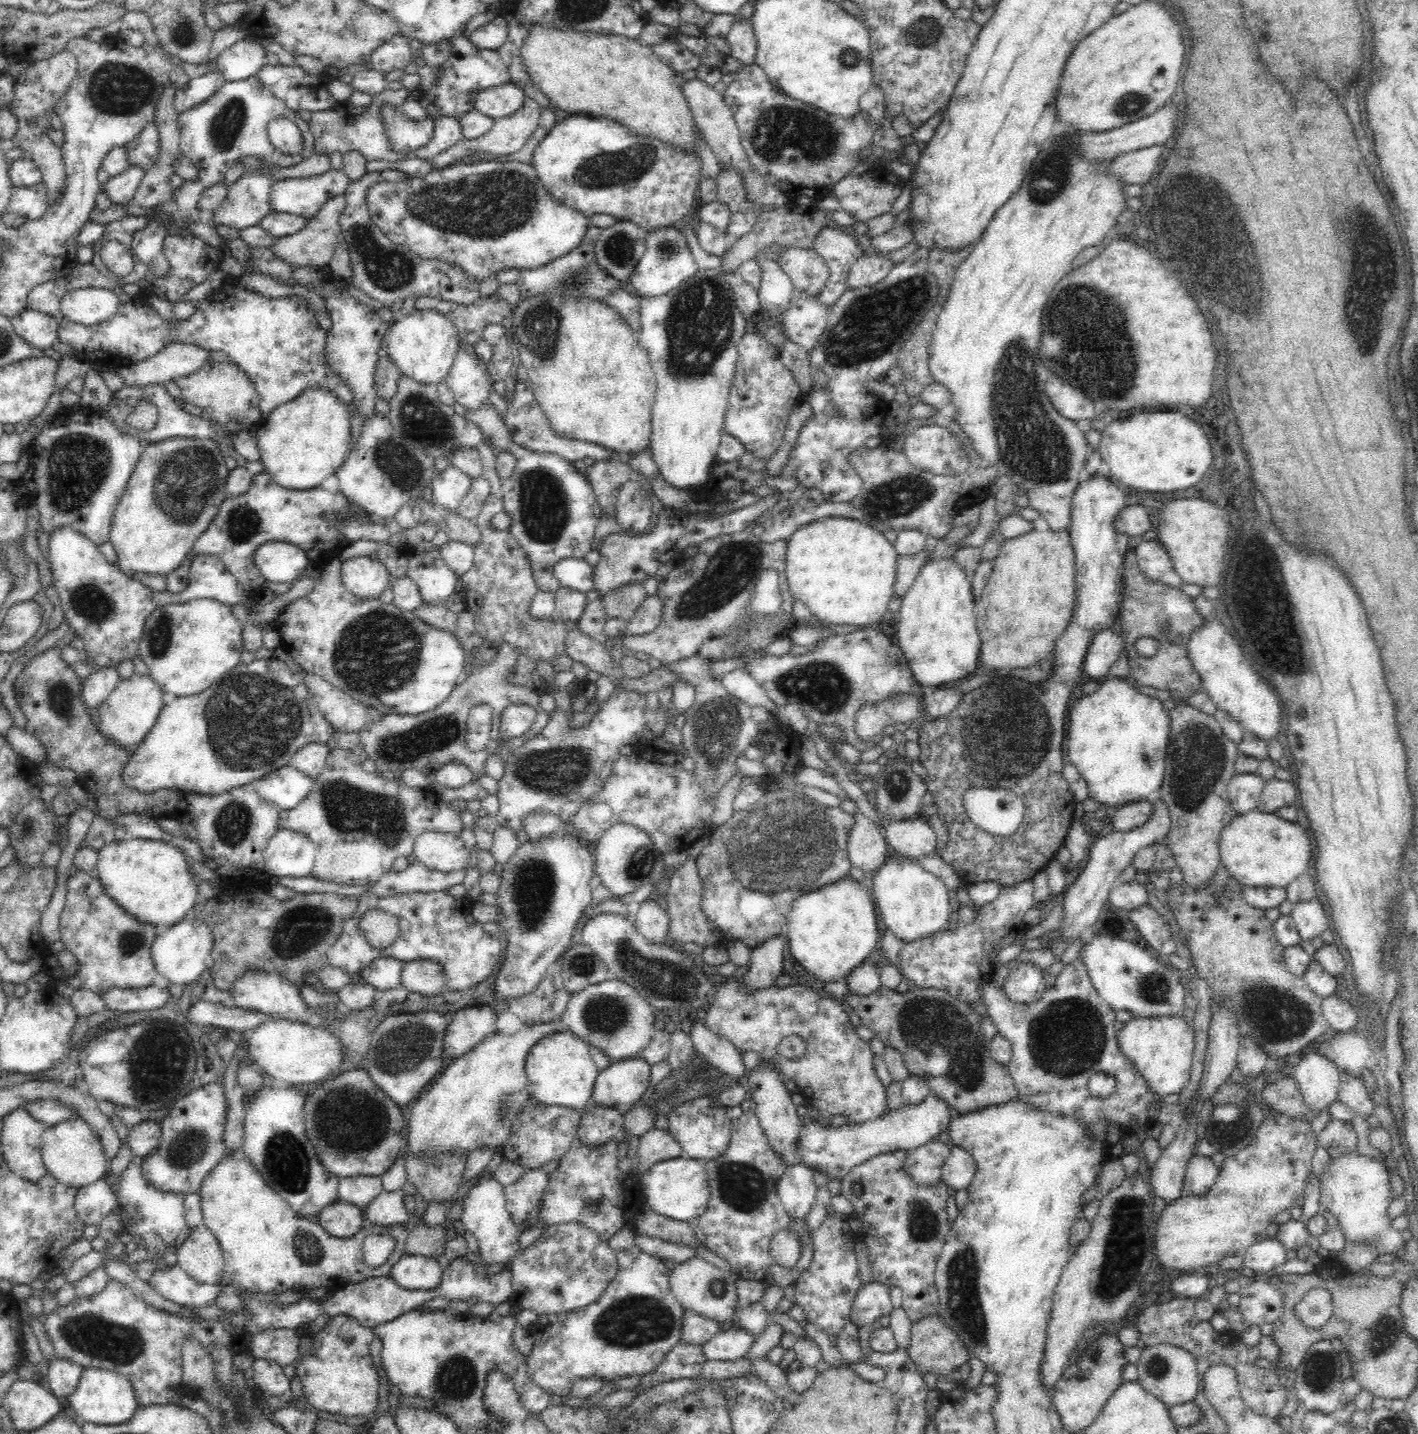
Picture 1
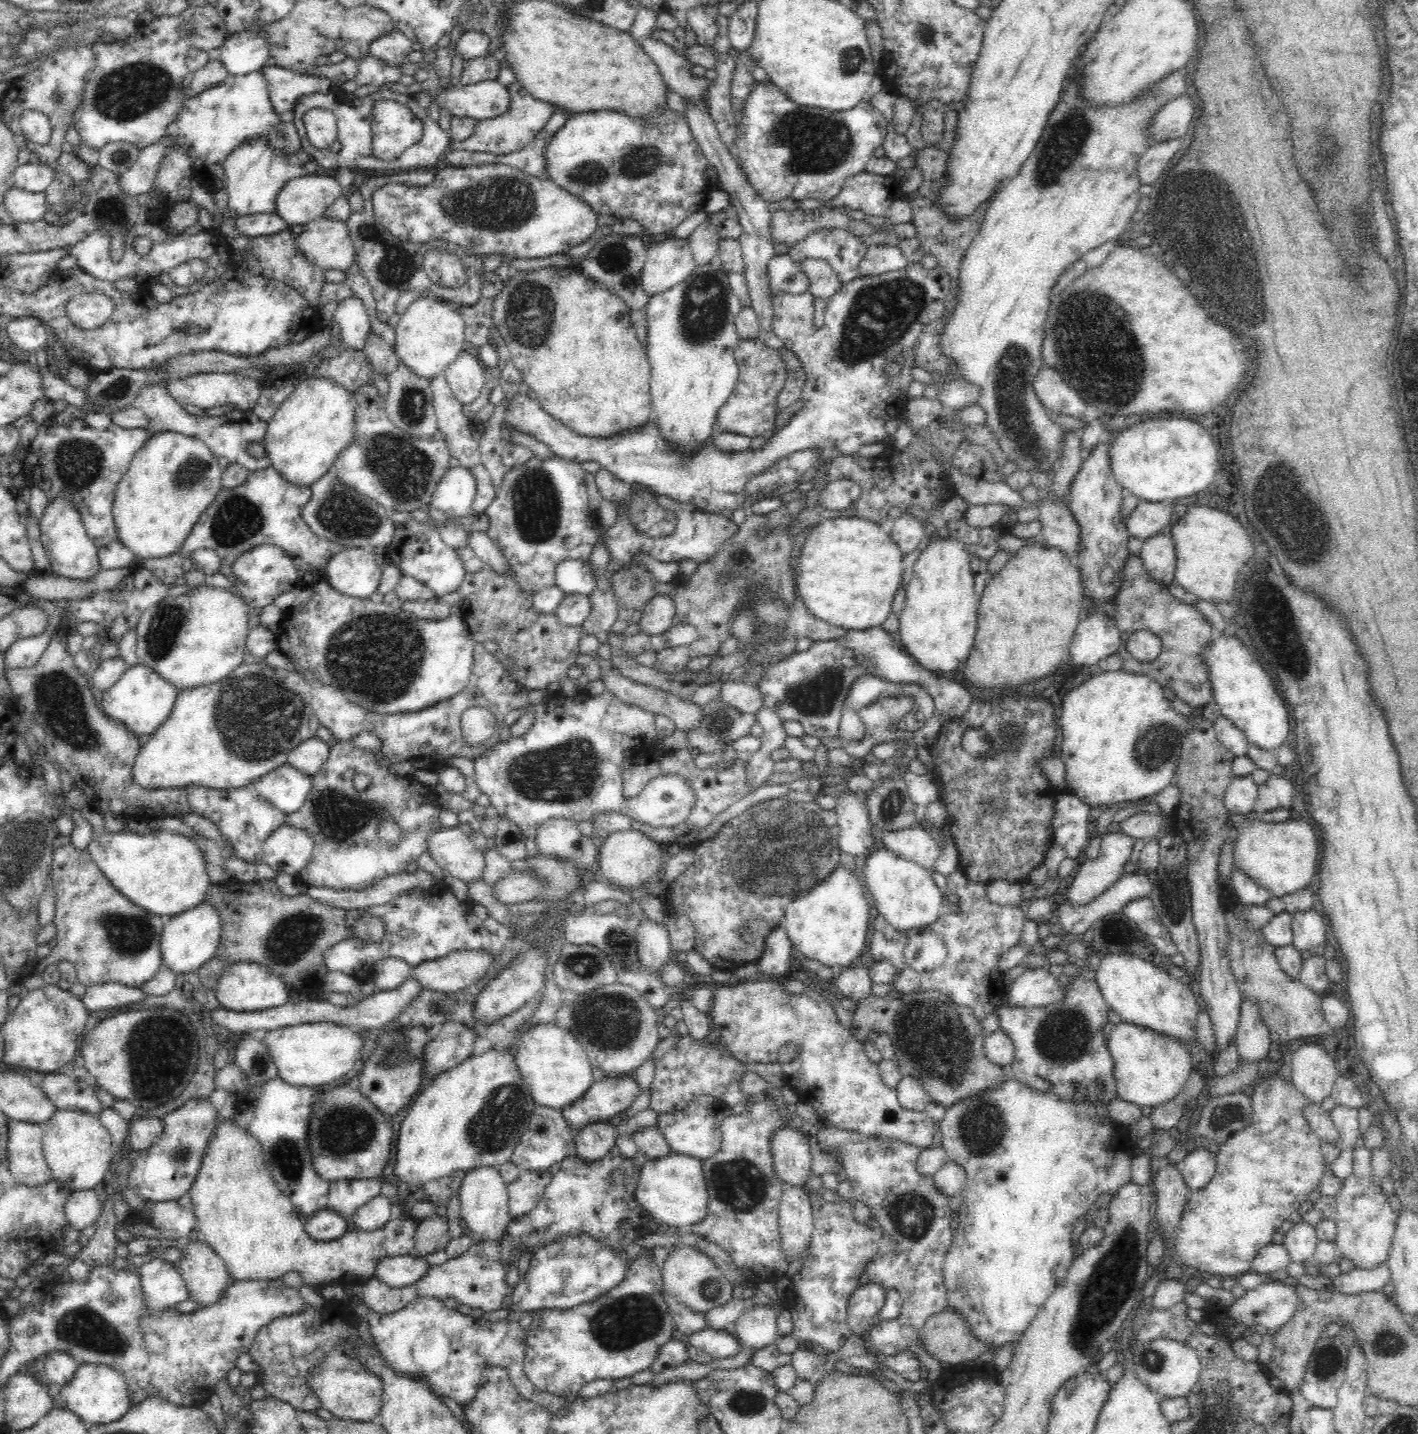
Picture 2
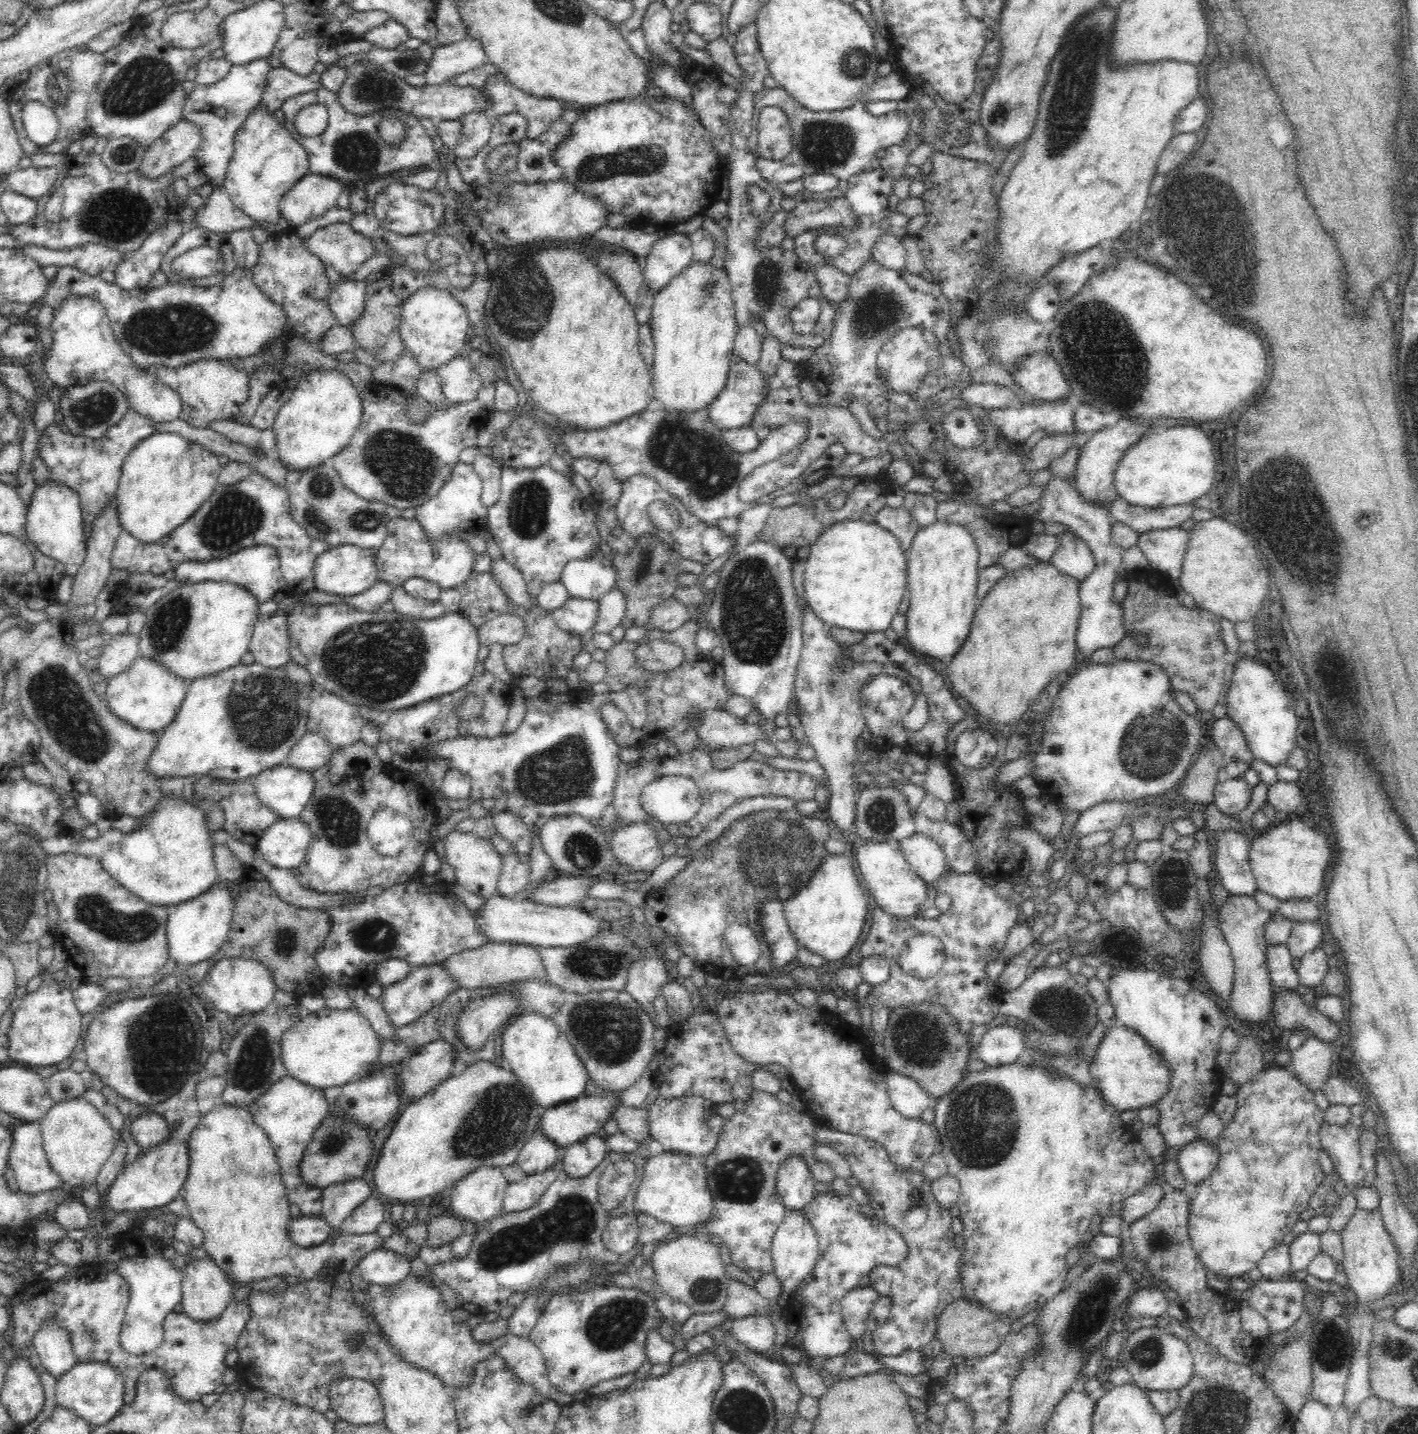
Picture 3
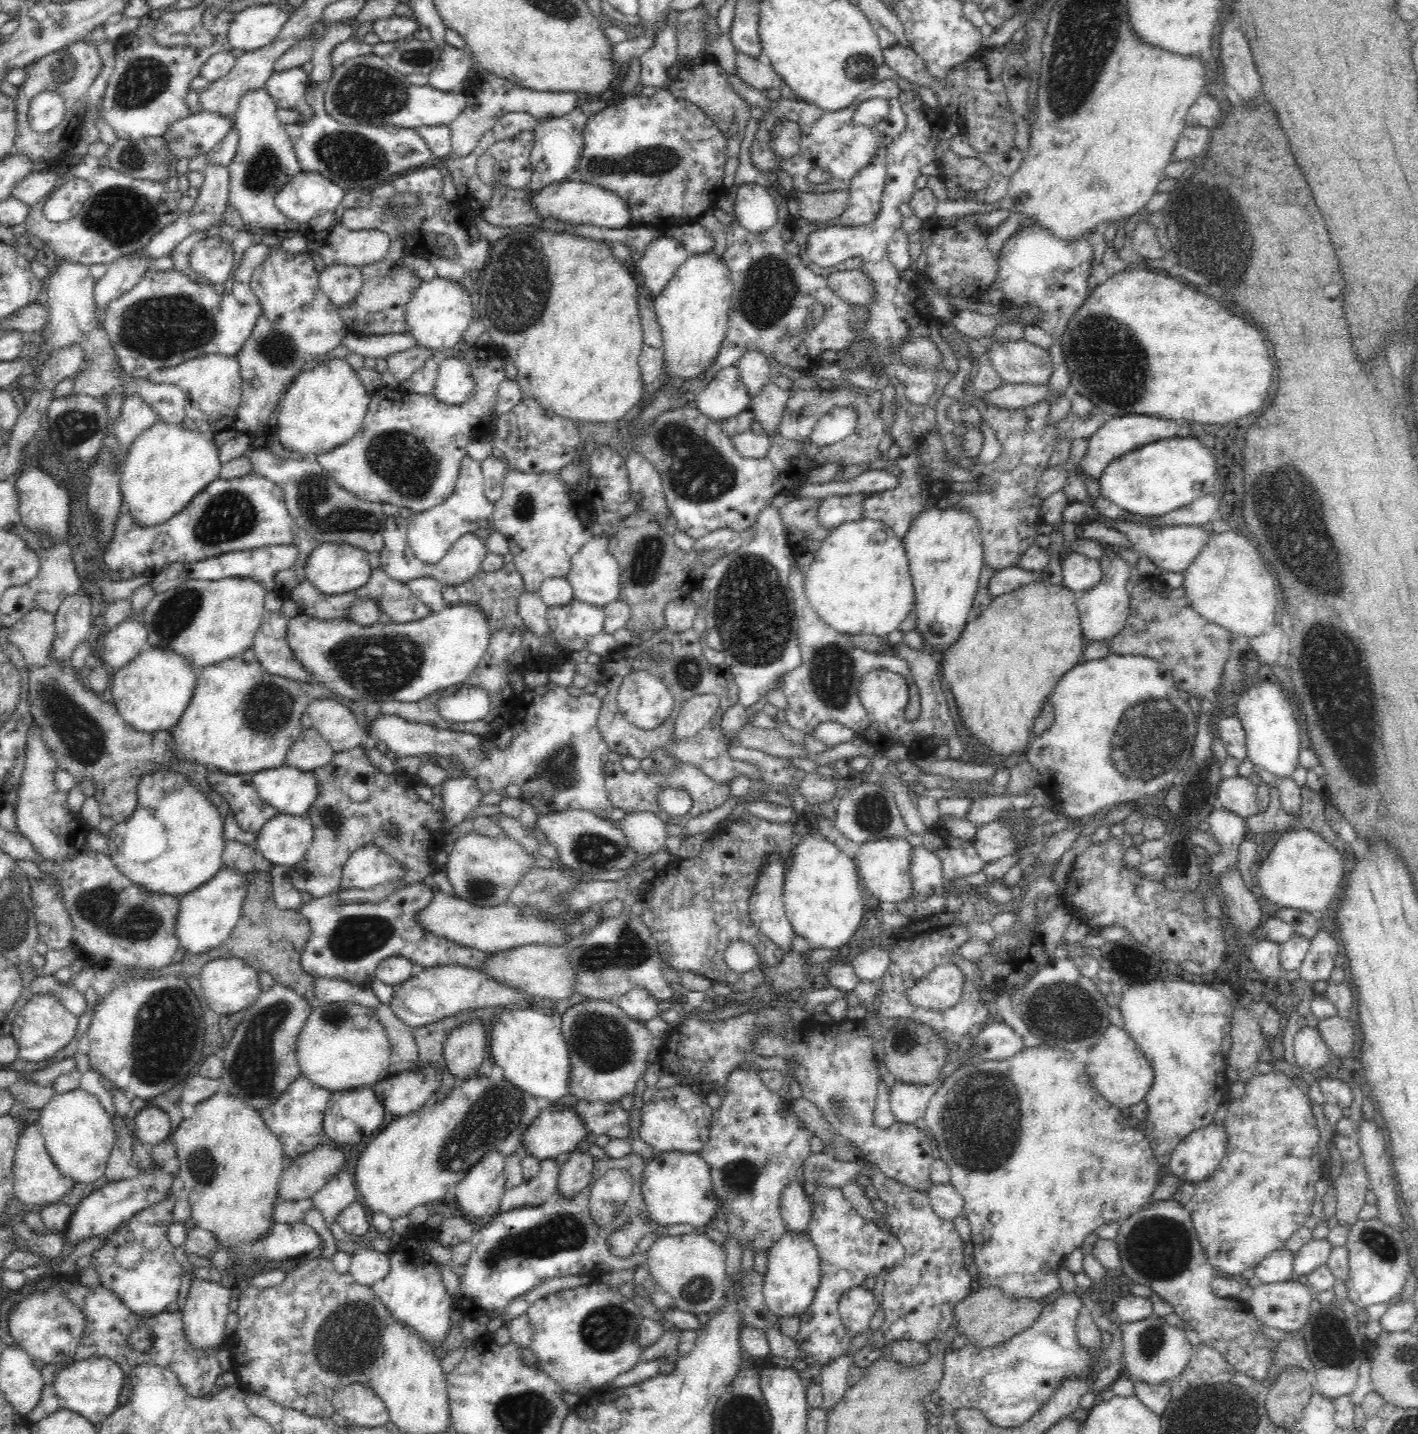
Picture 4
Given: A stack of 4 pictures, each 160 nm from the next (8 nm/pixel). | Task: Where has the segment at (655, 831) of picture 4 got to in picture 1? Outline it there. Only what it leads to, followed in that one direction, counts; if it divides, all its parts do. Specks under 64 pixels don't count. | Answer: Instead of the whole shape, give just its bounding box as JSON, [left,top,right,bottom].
[592,823,669,897]

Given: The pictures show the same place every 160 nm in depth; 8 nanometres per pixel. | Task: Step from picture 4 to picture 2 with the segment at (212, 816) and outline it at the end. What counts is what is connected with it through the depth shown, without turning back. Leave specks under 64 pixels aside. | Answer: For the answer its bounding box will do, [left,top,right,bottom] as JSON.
[84,829,211,916]

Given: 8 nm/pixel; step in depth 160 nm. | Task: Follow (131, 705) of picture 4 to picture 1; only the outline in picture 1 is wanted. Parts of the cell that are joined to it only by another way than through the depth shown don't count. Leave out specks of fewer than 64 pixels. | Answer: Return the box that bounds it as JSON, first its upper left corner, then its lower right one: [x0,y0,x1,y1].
[97,672,165,751]

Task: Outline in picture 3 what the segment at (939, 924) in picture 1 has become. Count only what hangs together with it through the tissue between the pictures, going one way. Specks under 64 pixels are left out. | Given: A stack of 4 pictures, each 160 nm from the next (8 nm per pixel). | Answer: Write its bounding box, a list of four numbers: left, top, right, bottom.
[853,841,926,919]

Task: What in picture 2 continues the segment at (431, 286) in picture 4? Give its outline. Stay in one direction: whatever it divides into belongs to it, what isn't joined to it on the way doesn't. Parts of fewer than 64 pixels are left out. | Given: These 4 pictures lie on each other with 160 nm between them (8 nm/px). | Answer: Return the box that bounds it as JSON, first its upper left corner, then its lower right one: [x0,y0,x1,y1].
[395,296,466,379]

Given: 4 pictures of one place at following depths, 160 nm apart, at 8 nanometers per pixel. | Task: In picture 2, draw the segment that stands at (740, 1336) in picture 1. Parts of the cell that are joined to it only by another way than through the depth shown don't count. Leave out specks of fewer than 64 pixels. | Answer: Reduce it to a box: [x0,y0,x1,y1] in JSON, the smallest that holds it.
[689,1327,742,1359]

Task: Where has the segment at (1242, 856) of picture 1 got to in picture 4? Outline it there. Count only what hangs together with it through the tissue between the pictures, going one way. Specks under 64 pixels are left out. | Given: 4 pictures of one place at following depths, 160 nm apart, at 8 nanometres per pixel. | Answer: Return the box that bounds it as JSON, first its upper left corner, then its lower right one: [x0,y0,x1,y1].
[1257,826,1344,915]

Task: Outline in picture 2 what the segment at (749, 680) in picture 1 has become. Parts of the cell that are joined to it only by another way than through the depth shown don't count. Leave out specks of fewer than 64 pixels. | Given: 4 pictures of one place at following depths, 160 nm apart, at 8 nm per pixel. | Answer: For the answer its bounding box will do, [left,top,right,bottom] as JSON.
[720,679,764,714]

